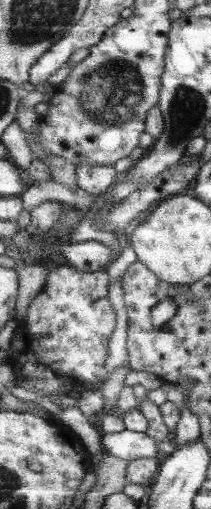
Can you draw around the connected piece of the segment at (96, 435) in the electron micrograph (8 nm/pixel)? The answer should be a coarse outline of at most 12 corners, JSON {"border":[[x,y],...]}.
{"border":[[76,406],[58,417],[80,437],[91,455],[104,453],[103,432]]}

